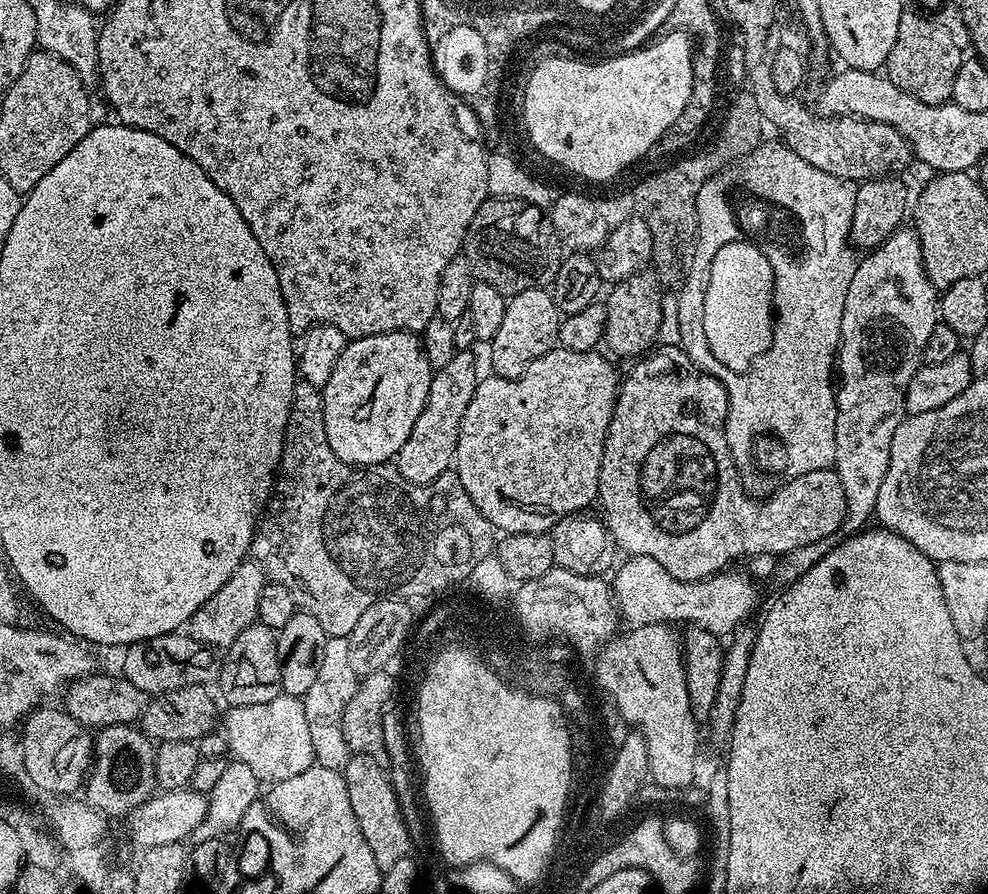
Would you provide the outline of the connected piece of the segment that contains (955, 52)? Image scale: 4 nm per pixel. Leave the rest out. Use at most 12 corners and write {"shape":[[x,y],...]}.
{"shape":[[905,10],[886,75],[947,104],[966,59],[931,15]]}

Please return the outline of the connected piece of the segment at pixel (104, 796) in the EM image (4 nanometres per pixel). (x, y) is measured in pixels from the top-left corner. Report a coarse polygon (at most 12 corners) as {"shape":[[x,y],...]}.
{"shape":[[131,724],[99,729],[87,803],[109,817],[157,791],[156,748]]}

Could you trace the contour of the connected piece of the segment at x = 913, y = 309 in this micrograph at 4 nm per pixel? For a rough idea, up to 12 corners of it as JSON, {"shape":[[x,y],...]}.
{"shape":[[915,227],[857,263],[834,467],[875,517],[906,390],[938,322]]}

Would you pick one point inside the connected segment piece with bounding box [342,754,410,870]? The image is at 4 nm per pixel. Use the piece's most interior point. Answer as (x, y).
(372, 797)

